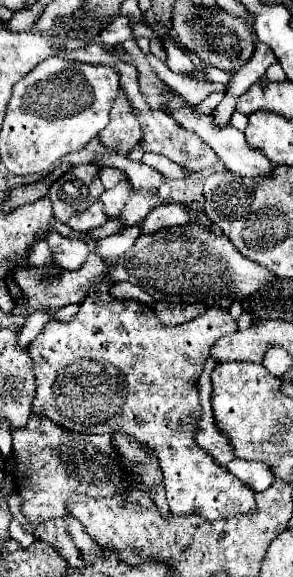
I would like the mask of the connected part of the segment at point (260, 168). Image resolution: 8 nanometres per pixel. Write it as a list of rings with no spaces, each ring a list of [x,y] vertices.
[[[177,99],[177,101],[171,101],[169,107],[175,111],[175,119],[179,121],[181,127],[185,127],[187,131],[193,131],[197,133],[215,153],[217,157],[225,163],[225,167],[235,173],[235,175],[241,175],[241,177],[253,177],[253,179],[263,179],[263,177],[271,177],[275,173],[275,163],[271,163],[263,153],[259,153],[255,147],[251,147],[245,139],[245,135],[241,131],[237,131],[235,127],[227,125],[225,129],[219,129],[211,123],[211,117],[205,117],[205,119],[195,119],[193,117],[193,105],[183,101],[183,99]]]

